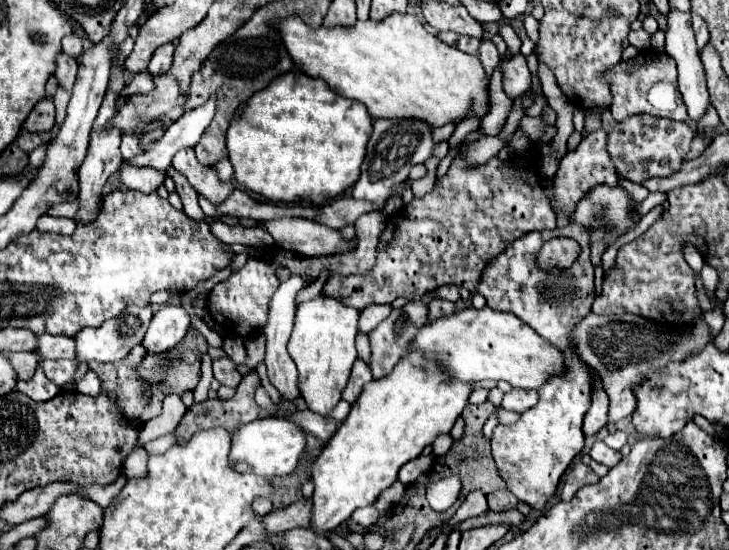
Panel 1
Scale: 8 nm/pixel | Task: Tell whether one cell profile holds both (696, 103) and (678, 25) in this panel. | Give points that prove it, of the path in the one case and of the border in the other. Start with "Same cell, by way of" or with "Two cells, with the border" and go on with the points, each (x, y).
Same cell, by way of (683, 57)

